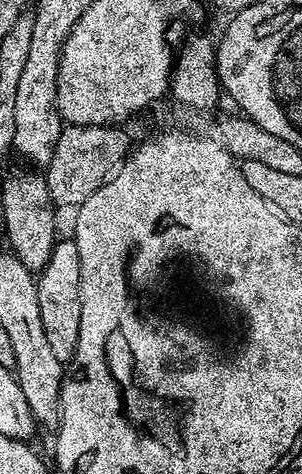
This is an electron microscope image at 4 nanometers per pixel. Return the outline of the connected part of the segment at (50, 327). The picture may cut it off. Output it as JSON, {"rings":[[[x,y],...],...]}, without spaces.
{"rings":[[[59,239],[52,250],[52,258],[48,258],[48,266],[44,266],[36,280],[38,286],[38,305],[40,306],[40,322],[44,322],[44,338],[48,338],[48,346],[56,358],[63,362],[73,359],[76,342],[80,338],[80,254],[76,250],[73,239]]]}

